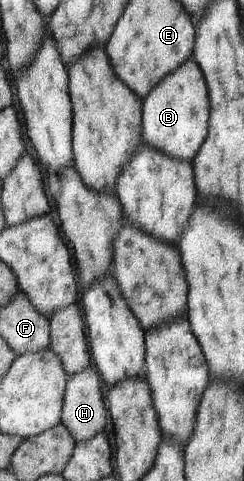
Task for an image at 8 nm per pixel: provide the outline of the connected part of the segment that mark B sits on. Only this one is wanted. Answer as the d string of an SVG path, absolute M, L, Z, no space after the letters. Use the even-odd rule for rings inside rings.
M195 60L168 74L143 100L144 142L174 159L193 160L208 137L209 87Z

